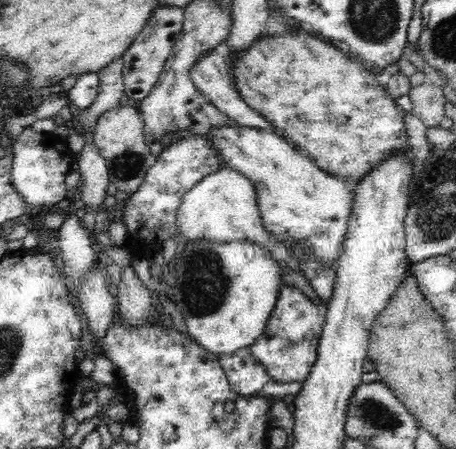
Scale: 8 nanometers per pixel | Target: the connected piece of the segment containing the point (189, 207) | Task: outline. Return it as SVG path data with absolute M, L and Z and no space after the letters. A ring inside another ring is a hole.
M227 166L204 176L203 180L185 193L176 213L176 232L178 230L181 230L181 234L191 242L204 240L211 243L234 243L243 239L251 241L257 247L263 247L265 251L271 252L279 264L302 273L301 275L305 274L299 261L289 253L287 246L272 238L271 233L265 230L255 185L247 176Z

